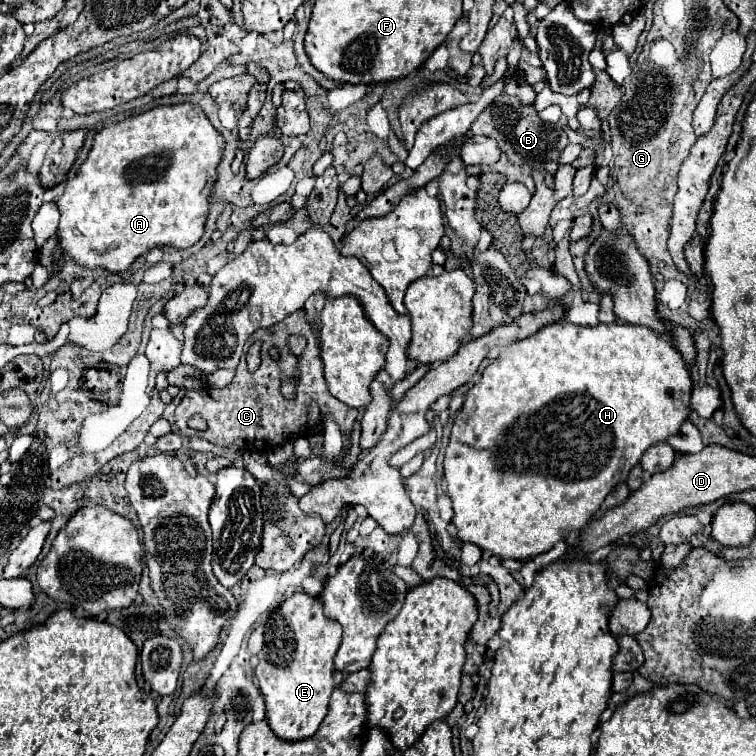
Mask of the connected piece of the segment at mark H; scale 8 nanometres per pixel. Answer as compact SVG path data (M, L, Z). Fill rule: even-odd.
M555 322L543 326L537 334L511 344L495 362L491 362L483 370L479 384L475 384L469 390L463 408L457 412L457 418L451 428L443 470L445 470L447 494L453 500L453 512L455 512L453 524L457 528L457 538L461 542L473 542L481 550L489 550L493 556L501 560L507 558L527 560L531 556L551 550L553 544L563 540L561 530L579 530L587 524L591 514L599 510L603 500L615 490L617 484L627 480L631 468L635 468L641 462L643 454L651 446L665 442L669 436L681 432L681 424L689 420L691 414L691 390L693 382L683 356L677 352L675 346L671 346L667 338L659 336L655 330L649 330L645 326L599 324L595 328L589 328L567 322Z

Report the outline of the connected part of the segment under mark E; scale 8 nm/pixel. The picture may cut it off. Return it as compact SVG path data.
M295 592L285 598L267 620L267 642L259 654L255 676L267 704L267 720L283 740L305 740L313 736L327 714L333 692L333 656L339 648L341 626L323 614L319 596Z

